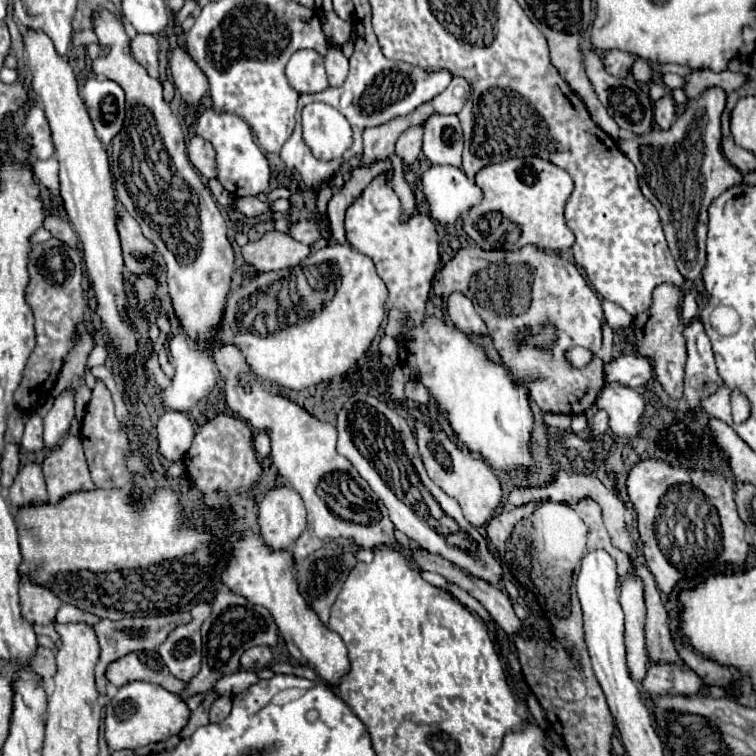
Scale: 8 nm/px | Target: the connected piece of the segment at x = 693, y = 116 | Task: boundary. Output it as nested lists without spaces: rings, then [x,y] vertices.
[[[706,88],[686,104],[686,110],[670,130],[652,130],[644,136],[620,136],[620,152],[636,166],[642,194],[656,206],[666,242],[676,260],[678,272],[686,280],[700,280],[706,260],[708,208],[726,188],[740,184],[742,174],[724,158],[720,150],[720,118],[726,108],[722,88]]]

